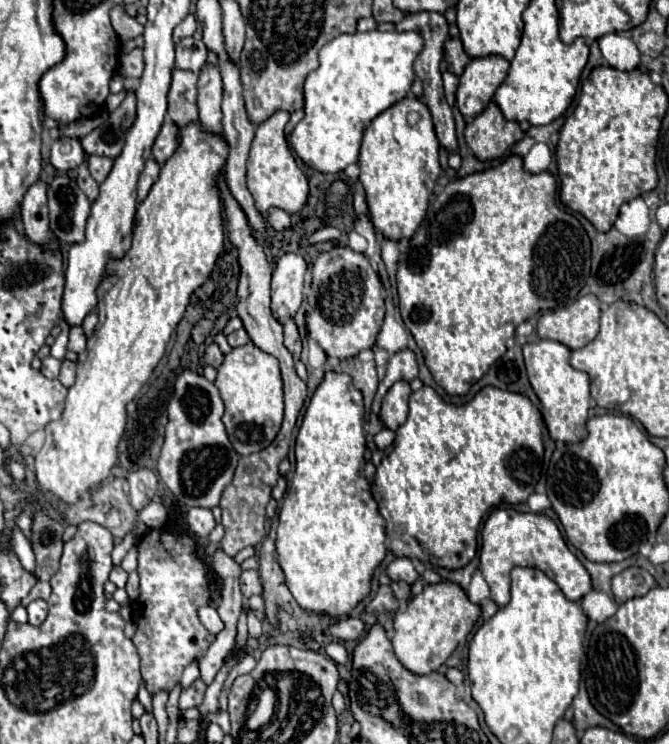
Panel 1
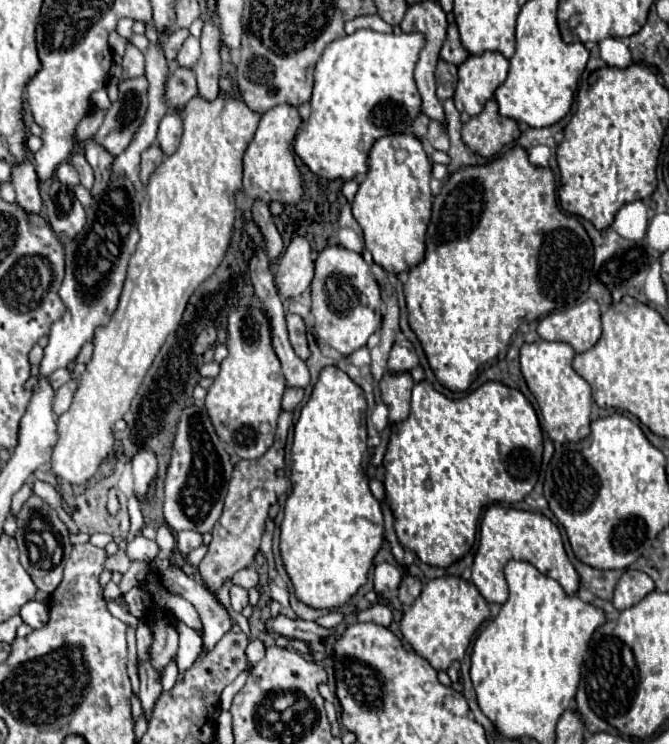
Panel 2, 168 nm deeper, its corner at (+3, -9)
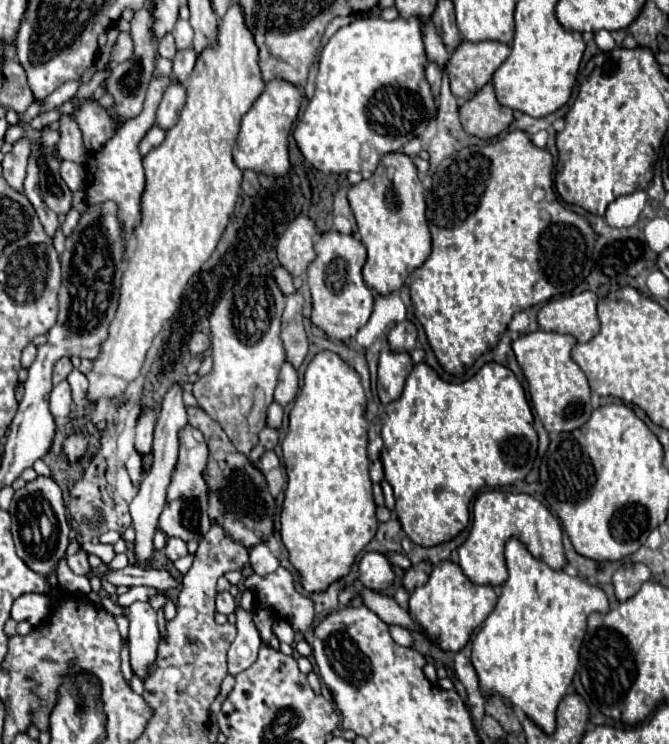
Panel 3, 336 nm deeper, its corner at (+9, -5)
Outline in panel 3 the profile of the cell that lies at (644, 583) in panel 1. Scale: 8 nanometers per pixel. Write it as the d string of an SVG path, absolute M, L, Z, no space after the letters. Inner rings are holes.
M633 563L633 565L621 565L615 575L613 575L613 587L615 587L615 595L619 601L627 601L629 597L633 597L641 585L645 581L651 579L651 571L649 567L645 567L643 563Z

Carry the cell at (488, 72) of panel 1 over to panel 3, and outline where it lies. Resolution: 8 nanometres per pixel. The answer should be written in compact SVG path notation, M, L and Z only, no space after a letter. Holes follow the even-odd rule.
M461 41L447 61L447 75L455 97L467 101L491 81L497 67L509 57L511 47L501 41Z

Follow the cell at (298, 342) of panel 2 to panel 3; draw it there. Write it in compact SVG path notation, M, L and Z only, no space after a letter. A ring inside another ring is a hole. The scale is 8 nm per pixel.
M295 291L291 295L287 295L287 305L283 311L283 323L281 323L281 339L285 343L285 351L287 351L287 361L299 369L299 365L303 363L305 355L307 355L307 335L303 329L303 293Z

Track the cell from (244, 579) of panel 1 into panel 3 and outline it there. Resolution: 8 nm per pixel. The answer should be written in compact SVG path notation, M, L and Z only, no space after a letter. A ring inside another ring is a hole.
M223 591L217 595L217 613L231 615L235 611L235 607L237 607L237 603L229 591Z

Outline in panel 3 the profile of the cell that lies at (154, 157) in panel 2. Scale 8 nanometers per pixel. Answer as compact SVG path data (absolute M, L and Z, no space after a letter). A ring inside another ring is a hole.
M153 125L153 127L149 129L149 133L143 137L143 141L141 141L141 145L139 145L139 151L145 155L145 153L149 153L151 149L155 149L157 145L161 145L163 139L165 139L165 131L163 131L159 125Z

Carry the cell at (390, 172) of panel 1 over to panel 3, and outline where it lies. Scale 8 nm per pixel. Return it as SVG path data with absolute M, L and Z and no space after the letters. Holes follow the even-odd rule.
M405 153L385 155L373 177L349 189L349 203L357 219L361 241L367 249L367 261L363 265L365 285L379 295L391 295L399 291L405 279L417 267L421 267L431 253L425 195L411 157Z

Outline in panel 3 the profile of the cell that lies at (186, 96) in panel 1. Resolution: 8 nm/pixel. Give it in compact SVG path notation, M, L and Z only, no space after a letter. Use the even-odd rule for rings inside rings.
M193 47L177 51L177 55L173 59L173 79L183 83L189 77L189 73L193 71L195 61L197 61L197 53L195 53Z

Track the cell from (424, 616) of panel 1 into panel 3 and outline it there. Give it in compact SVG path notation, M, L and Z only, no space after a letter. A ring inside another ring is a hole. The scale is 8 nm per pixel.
M447 559L439 561L431 571L429 581L411 593L409 613L443 651L459 651L493 611L493 605L497 605L497 591L491 585L471 583L461 567Z

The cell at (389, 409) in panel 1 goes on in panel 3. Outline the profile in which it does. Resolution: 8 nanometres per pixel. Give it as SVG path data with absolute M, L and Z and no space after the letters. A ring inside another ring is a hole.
M381 351L379 359L379 379L377 379L377 393L383 405L395 401L405 387L405 379L413 369L411 355L407 351Z

